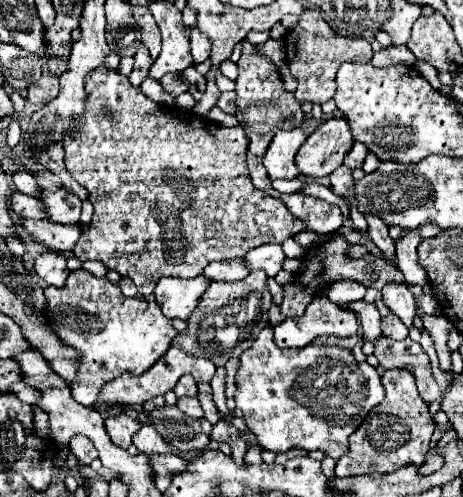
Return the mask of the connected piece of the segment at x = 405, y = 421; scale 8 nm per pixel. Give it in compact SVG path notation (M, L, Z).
M386 370L384 376L386 398L368 412L364 422L348 438L348 452L336 462L336 476L354 476L368 472L392 472L404 464L424 464L430 438L434 432L434 422L428 414L428 404L420 398L416 390L414 376L404 370Z

